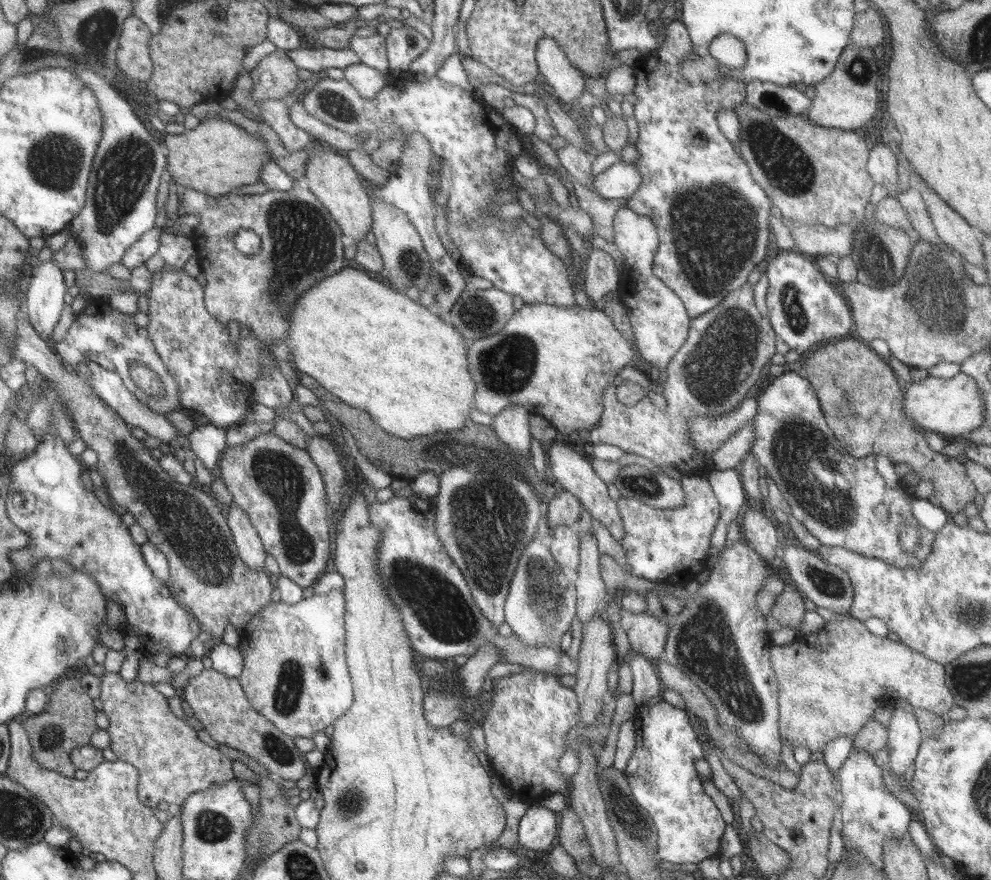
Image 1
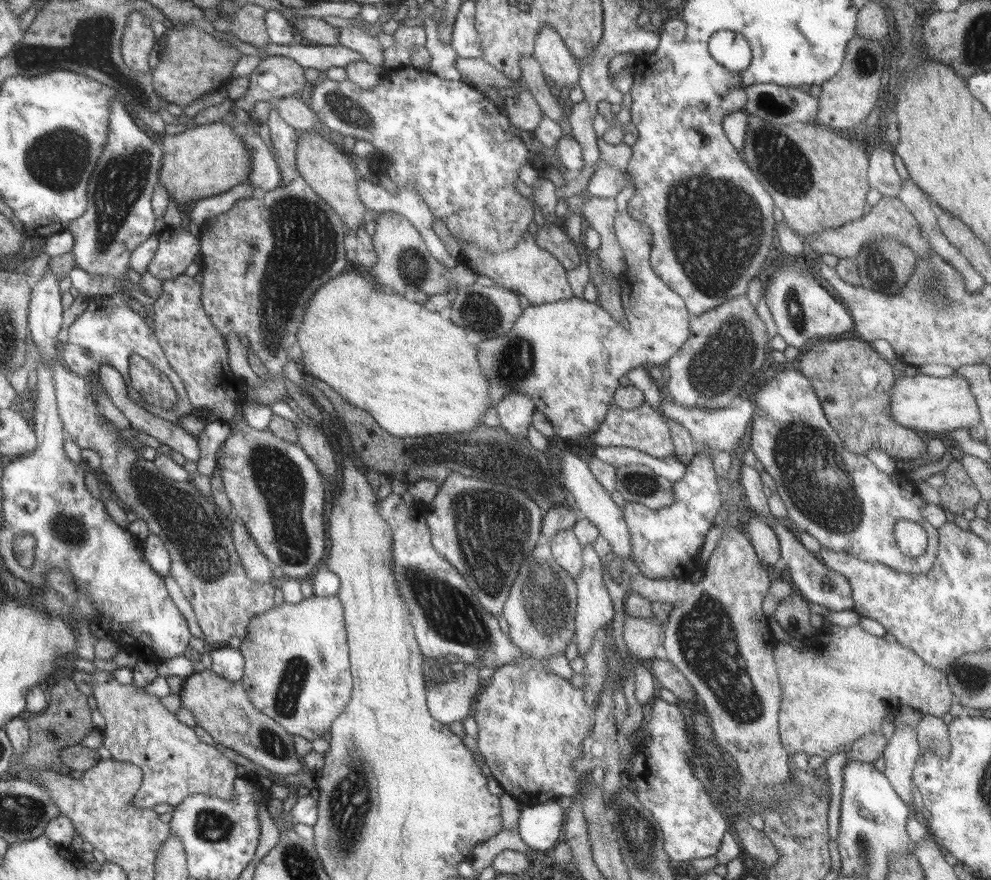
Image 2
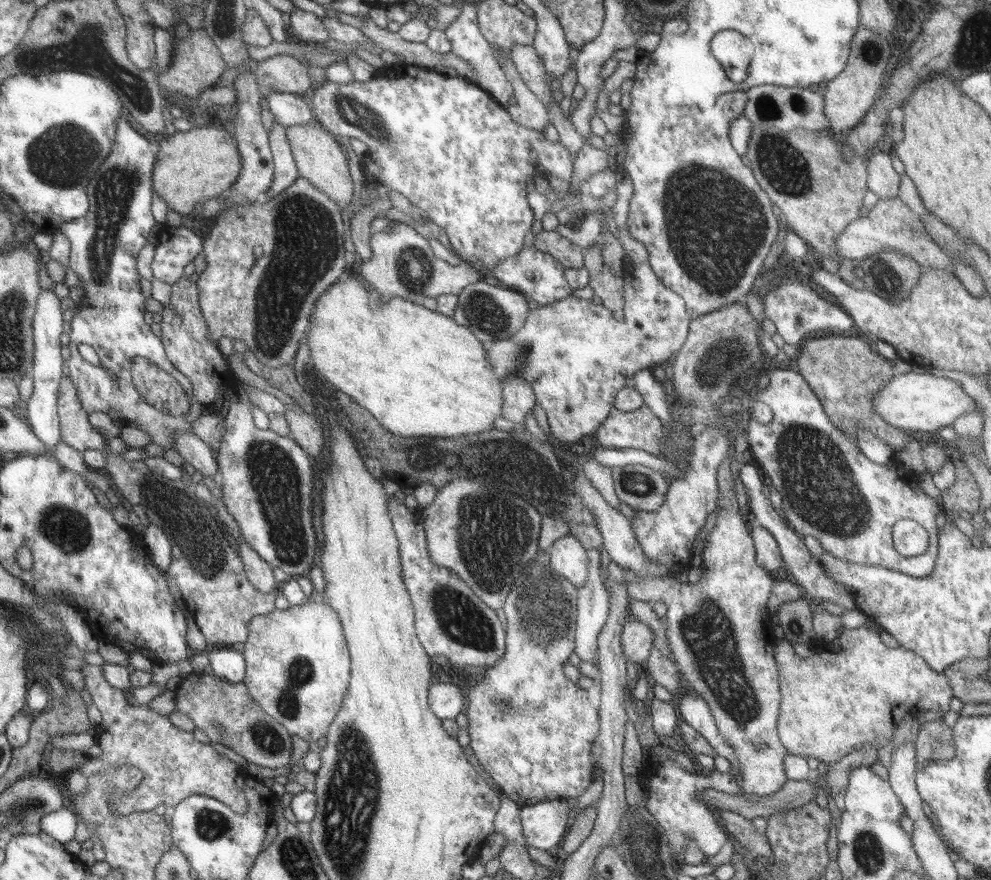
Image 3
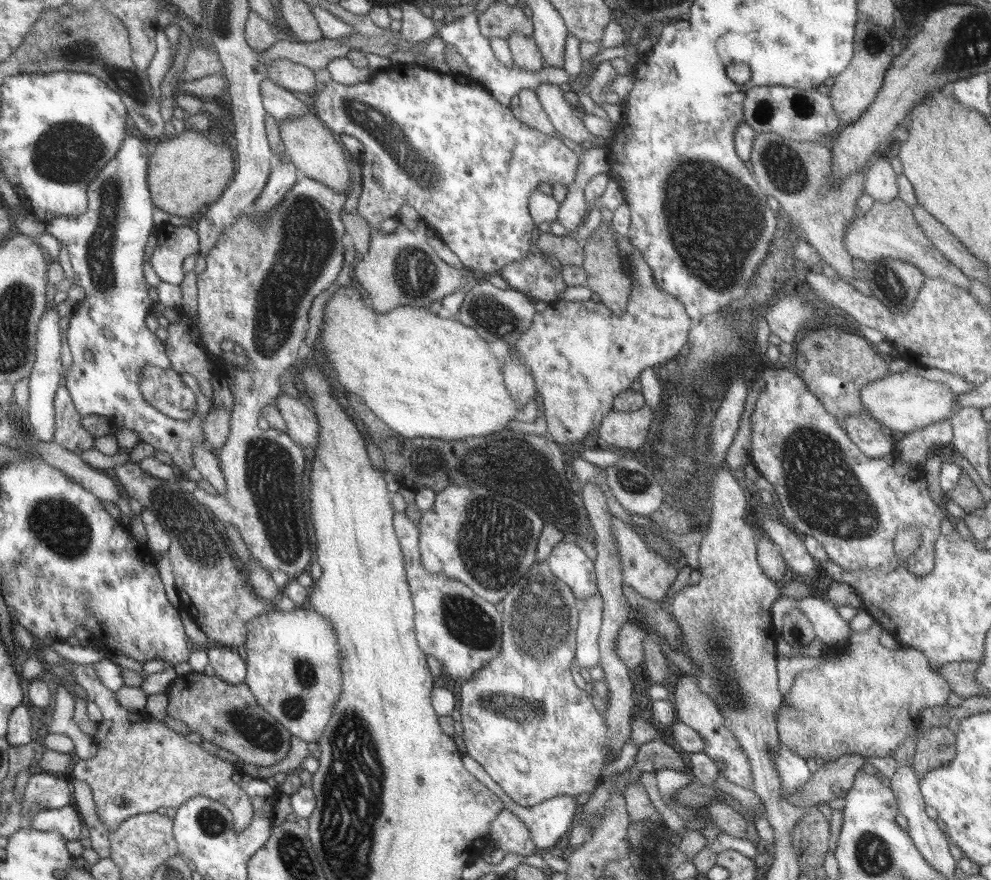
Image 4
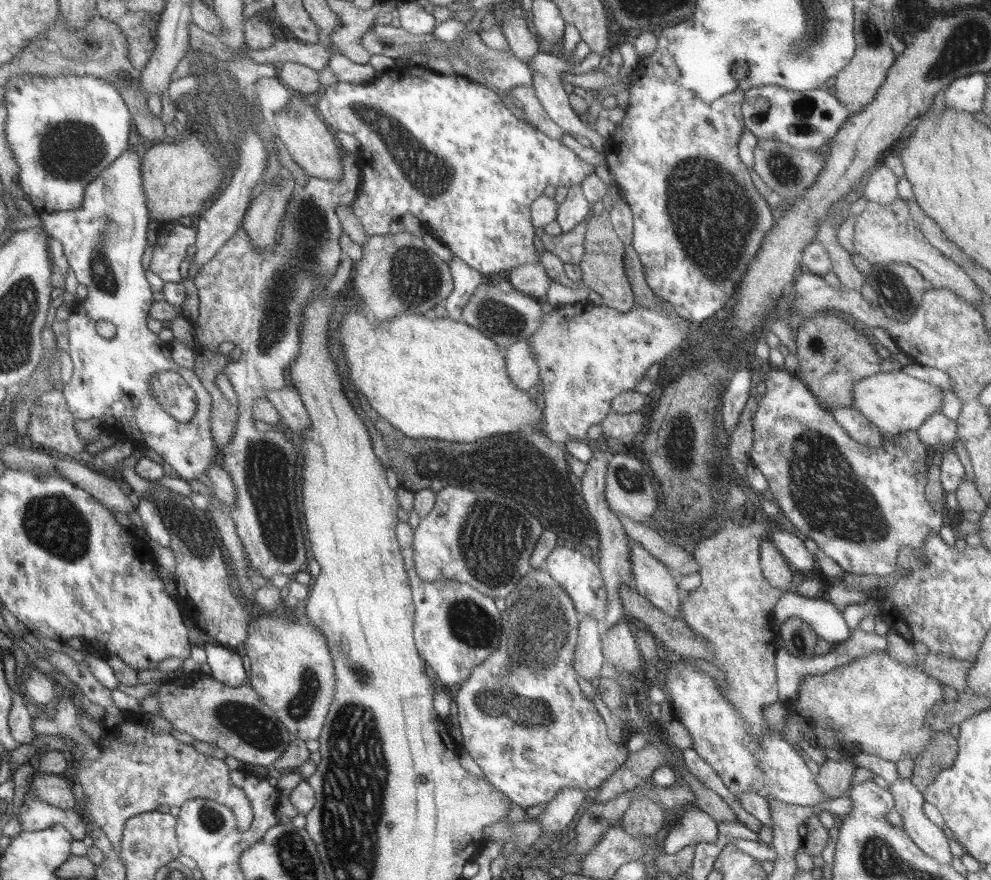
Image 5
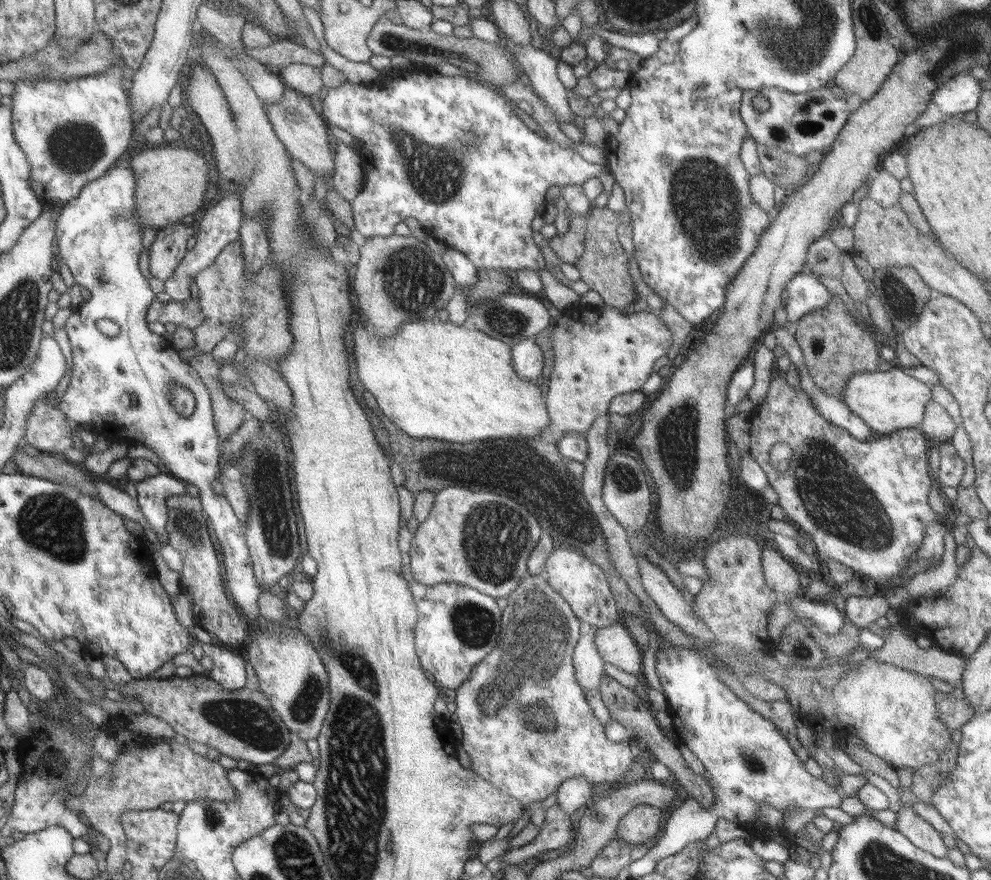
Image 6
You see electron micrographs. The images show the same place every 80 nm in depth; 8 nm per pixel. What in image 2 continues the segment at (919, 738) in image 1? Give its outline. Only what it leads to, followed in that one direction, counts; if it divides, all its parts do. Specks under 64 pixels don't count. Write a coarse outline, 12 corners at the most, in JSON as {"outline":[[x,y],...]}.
{"outline":[[900,725],[882,757],[883,773],[912,811],[923,817],[912,794],[921,753],[917,731]]}

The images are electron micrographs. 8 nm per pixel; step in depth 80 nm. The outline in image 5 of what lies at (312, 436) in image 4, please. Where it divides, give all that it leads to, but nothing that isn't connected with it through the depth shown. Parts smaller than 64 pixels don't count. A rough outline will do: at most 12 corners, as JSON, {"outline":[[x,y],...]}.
{"outline":[[268,389],[289,430],[302,438],[309,416],[298,391]]}

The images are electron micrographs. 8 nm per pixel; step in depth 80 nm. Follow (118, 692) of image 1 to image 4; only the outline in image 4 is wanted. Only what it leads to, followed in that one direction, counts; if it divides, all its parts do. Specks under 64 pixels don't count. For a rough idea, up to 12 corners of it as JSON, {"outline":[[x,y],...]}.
{"outline":[[93,664],[62,668],[103,714],[90,785],[108,830],[196,796],[235,829],[254,804],[232,761],[128,712]]}

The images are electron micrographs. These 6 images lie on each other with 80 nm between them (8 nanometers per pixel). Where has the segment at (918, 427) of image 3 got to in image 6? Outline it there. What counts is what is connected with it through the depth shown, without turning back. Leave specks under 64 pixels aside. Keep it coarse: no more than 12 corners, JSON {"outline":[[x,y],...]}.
{"outline":[[894,364],[854,374],[841,401],[872,430],[916,429],[930,385]]}

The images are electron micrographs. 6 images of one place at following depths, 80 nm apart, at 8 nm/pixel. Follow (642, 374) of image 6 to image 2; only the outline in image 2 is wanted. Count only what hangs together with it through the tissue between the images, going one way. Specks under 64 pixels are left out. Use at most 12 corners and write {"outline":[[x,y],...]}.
{"outline":[[615,216],[628,324],[581,295],[524,308],[476,345],[493,403],[529,396],[592,436],[620,378],[680,351],[688,310]]}

